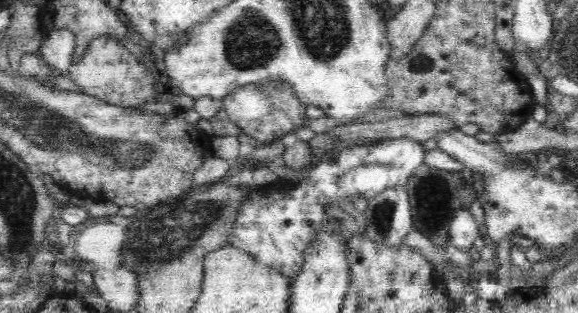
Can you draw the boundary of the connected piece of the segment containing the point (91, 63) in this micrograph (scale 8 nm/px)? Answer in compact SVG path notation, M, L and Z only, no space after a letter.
M99 36L90 43L82 58L72 64L65 75L85 95L122 108L142 109L147 103L156 101L154 77L145 77L145 74L146 70L142 70L142 57L132 55L110 36Z

